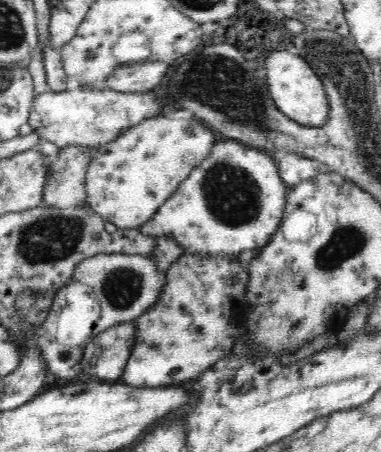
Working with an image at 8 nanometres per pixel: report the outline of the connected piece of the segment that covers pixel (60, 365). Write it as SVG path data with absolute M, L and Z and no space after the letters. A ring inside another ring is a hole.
M98 254L81 261L71 279L66 287L57 289L54 293L51 310L35 333L35 344L41 349L41 357L49 370L56 377L70 379L70 382L83 377L80 361L85 345L98 333L120 323L126 325L134 322L153 307L166 285L166 273L158 270L150 255Z

